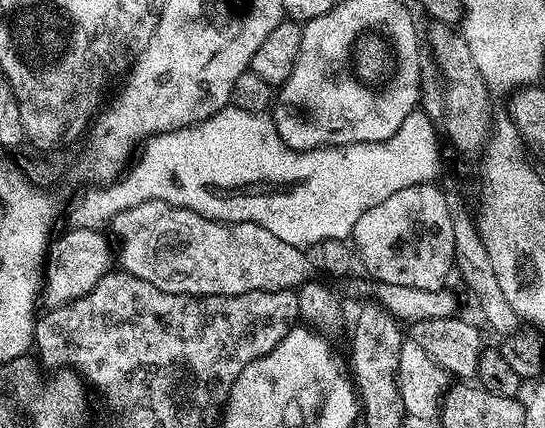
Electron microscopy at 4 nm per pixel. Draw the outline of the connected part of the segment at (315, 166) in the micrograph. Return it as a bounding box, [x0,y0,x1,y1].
[150,107,439,251]

